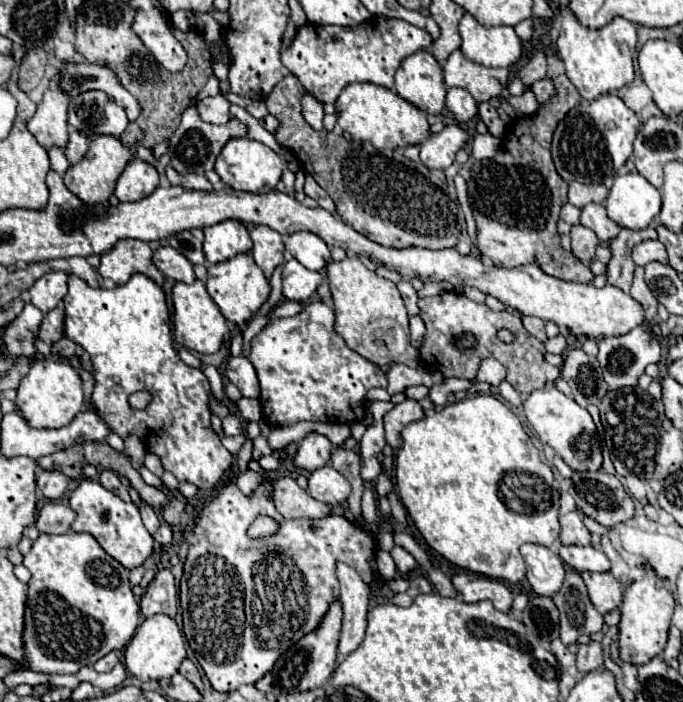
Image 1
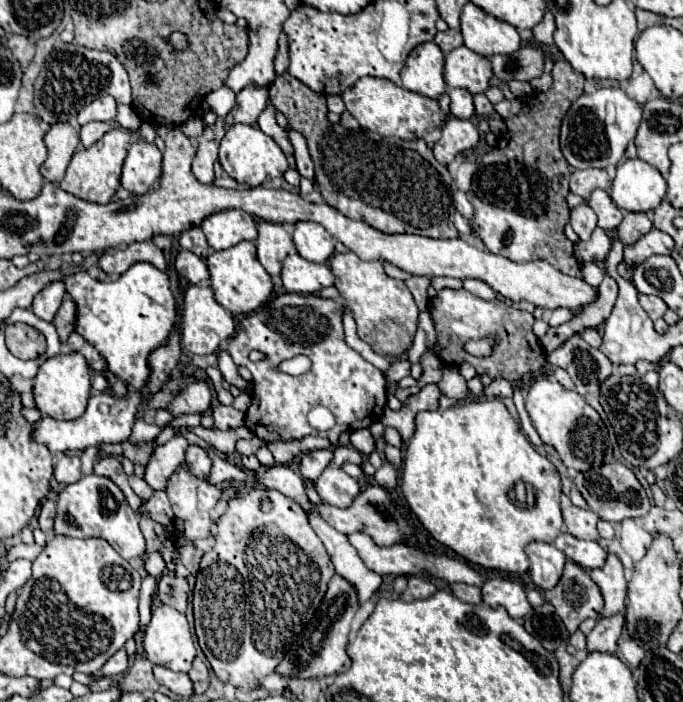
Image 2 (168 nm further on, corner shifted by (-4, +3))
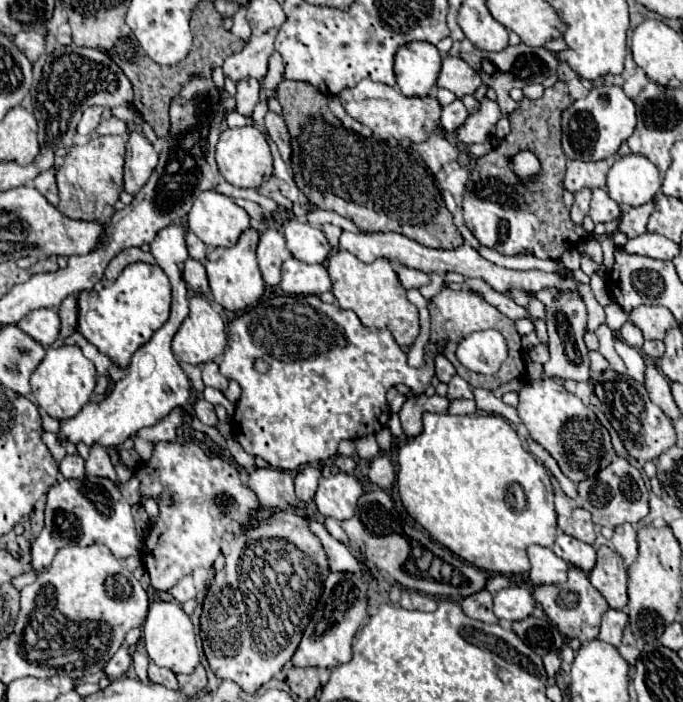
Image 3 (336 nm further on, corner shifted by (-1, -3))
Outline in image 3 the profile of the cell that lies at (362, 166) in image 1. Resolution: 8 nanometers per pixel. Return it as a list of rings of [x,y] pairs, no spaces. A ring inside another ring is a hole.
[[[281,81],[277,89],[277,99],[283,107],[283,117],[289,129],[291,147],[297,153],[293,159],[293,173],[299,191],[309,199],[311,205],[319,209],[329,209],[341,217],[351,219],[357,227],[367,233],[401,233],[425,247],[453,249],[463,245],[463,235],[453,223],[453,215],[445,207],[441,191],[437,189],[433,173],[427,169],[419,153],[403,145],[387,145],[373,137],[357,135],[343,127],[343,123],[329,111],[327,97],[313,85],[303,81]]]

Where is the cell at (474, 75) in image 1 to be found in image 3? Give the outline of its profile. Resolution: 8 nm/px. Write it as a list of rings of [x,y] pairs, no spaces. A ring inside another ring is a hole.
[[[447,55],[443,59],[437,85],[453,91],[457,97],[463,97],[467,93],[475,93],[475,89],[481,85],[481,79],[461,57]]]

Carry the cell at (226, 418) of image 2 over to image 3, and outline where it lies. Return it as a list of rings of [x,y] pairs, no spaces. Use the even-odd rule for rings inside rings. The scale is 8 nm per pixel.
[[[199,399],[199,401],[195,403],[195,415],[197,415],[197,419],[199,419],[201,423],[205,423],[205,425],[215,425],[215,423],[217,423],[215,409],[213,409],[213,405],[211,405],[209,401],[205,401],[205,399]]]

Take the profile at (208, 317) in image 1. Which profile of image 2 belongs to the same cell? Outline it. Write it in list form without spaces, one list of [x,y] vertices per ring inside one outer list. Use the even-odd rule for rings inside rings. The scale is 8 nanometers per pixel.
[[[188,285],[184,289],[182,301],[182,347],[188,353],[208,355],[218,351],[218,347],[234,335],[234,317],[228,309],[216,303],[214,293],[208,285]]]

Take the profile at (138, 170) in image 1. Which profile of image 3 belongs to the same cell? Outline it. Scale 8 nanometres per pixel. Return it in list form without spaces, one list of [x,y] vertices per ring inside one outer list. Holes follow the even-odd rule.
[[[139,131],[129,133],[125,155],[125,191],[135,195],[147,183],[157,165],[157,151]]]

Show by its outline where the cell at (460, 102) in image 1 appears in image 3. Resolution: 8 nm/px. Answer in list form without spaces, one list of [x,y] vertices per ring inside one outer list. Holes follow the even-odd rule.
[[[461,99],[453,101],[451,105],[445,105],[443,107],[443,113],[441,113],[441,127],[447,131],[447,133],[455,133],[467,119],[467,109],[465,105],[461,103]]]

